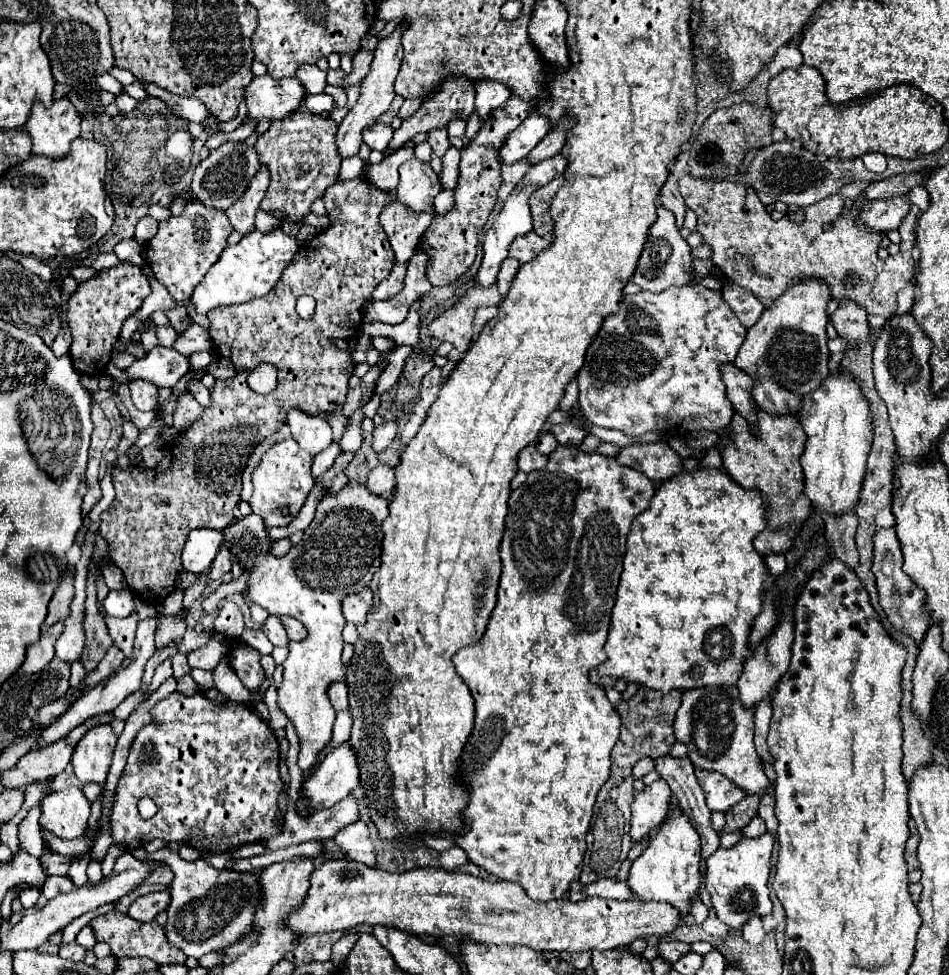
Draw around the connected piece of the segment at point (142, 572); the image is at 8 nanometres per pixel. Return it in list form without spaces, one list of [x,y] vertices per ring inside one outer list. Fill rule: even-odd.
[[[360,175],[348,181],[336,181],[326,189],[322,199],[330,219],[328,227],[322,229],[312,241],[300,245],[292,265],[284,269],[280,281],[276,283],[276,289],[272,289],[268,297],[248,301],[248,305],[230,305],[228,309],[216,309],[216,313],[208,313],[214,349],[236,365],[238,375],[228,381],[216,381],[214,389],[210,391],[212,405],[204,409],[202,419],[192,423],[178,439],[164,445],[164,459],[152,471],[138,471],[132,467],[112,469],[116,497],[110,509],[102,513],[100,535],[108,541],[110,559],[124,571],[128,587],[132,587],[132,591],[140,593],[140,597],[152,605],[162,603],[176,589],[176,579],[182,569],[180,553],[188,533],[196,527],[224,529],[228,521],[234,521],[232,509],[240,501],[242,471],[248,455],[260,441],[266,439],[266,435],[276,433],[276,429],[284,425],[286,411],[290,407],[298,407],[308,415],[332,413],[346,399],[348,377],[352,375],[354,363],[348,351],[342,351],[330,339],[350,339],[358,333],[362,323],[362,307],[370,301],[374,287],[388,277],[394,265],[394,251],[386,231],[380,225],[380,213],[394,201],[394,195],[390,191],[376,189],[376,185]],[[300,295],[310,295],[316,301],[314,317],[308,321],[300,319],[294,309]],[[264,361],[276,365],[278,385],[272,393],[258,395],[248,387],[246,377]]]

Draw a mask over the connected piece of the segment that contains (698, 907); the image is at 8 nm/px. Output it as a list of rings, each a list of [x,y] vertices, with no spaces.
[[[694,901],[690,915],[694,917],[694,923],[696,923],[696,925],[702,925],[704,919],[708,917],[708,909],[706,909],[706,905],[704,905],[702,901]]]

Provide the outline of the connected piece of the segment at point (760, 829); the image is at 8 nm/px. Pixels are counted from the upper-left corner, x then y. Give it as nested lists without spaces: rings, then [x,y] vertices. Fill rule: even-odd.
[[[750,821],[750,823],[742,829],[742,835],[744,835],[744,837],[750,837],[750,839],[756,839],[756,837],[760,837],[764,831],[766,831],[764,821]]]

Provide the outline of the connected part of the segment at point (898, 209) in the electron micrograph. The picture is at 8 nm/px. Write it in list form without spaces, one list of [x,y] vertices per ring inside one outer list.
[[[892,197],[892,199],[884,199],[884,201],[868,201],[860,209],[856,223],[870,229],[870,231],[886,233],[890,229],[900,227],[902,219],[908,215],[908,209],[910,209],[910,203],[906,197]]]

